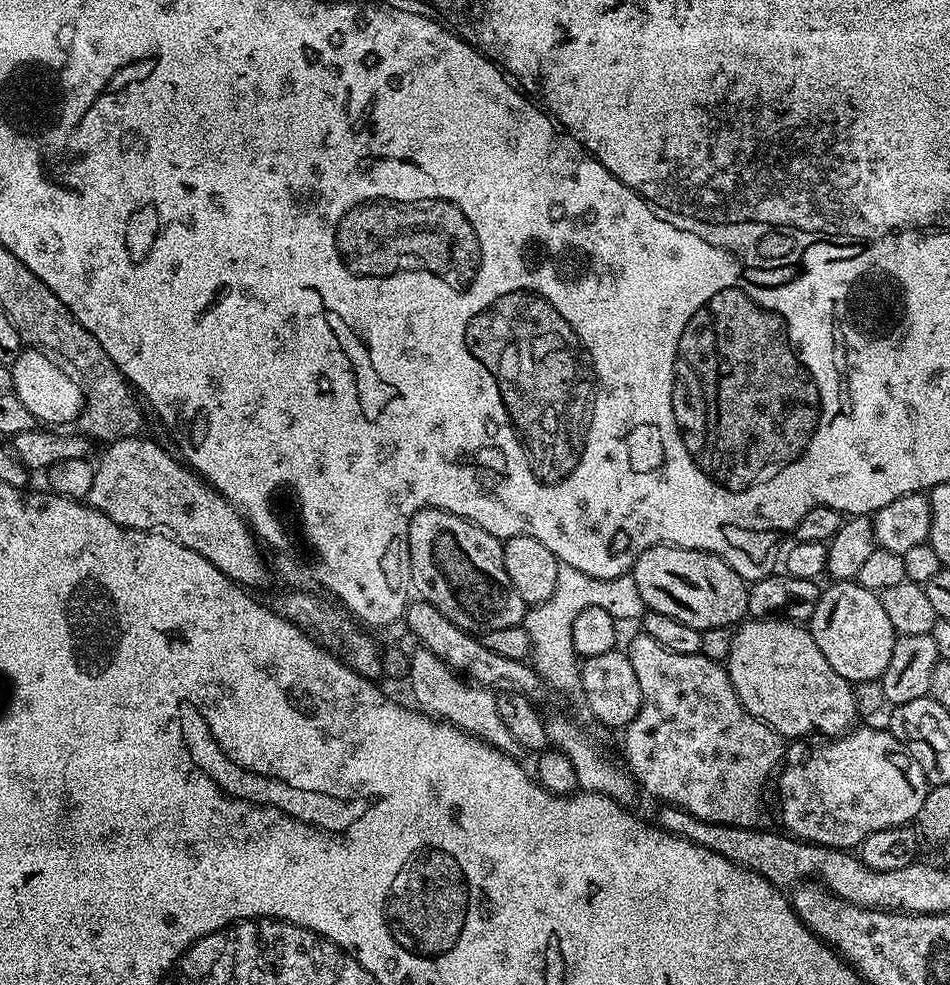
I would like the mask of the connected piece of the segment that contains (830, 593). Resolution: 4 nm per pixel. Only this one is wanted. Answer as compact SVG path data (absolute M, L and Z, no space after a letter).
M850 580L829 585L821 591L810 621L810 631L814 642L818 642L818 650L822 650L822 658L834 666L843 680L879 680L886 666L890 666L890 654L894 654L897 638L890 618L886 618L886 610L882 610L879 595Z

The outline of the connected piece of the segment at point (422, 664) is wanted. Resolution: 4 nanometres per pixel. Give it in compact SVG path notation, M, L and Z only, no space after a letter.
M420 646L417 649L412 656L410 654L406 677L406 684L415 700L413 703L427 715L448 721L455 727L486 740L495 748L502 749L507 756L523 759L526 754L523 746L514 740L498 712L497 695L493 695L489 687L468 683L428 648Z

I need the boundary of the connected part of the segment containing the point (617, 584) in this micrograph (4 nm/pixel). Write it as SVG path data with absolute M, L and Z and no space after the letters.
M561 564L558 570L558 586L550 598L540 604L533 604L524 613L522 627L530 638L532 655L530 663L545 685L548 684L556 692L580 692L580 664L574 650L574 618L586 610L586 606L602 606L610 610L617 618L623 616L643 617L646 609L642 602L642 594L638 594L638 582L634 582L631 574L603 580L590 578L590 574L582 574L582 570L574 570L574 566Z

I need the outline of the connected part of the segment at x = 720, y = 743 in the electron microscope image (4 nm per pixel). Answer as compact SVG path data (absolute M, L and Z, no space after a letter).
M637 634L626 645L626 651L630 658L630 666L634 666L634 674L638 677L638 686L642 690L642 702L640 703L638 714L622 732L622 736L624 736L625 760L623 763L626 765L632 779L636 781L637 785L649 797L652 795L656 800L664 800L660 802L674 808L681 808L683 812L688 812L699 820L705 820L711 824L738 826L739 828L757 827L763 821L760 819L764 816L764 787L767 784L769 787L774 773L779 769L784 758L786 751L785 737L781 736L779 732L775 732L770 725L762 723L757 716L751 716L745 710L738 698L738 694L734 690L734 686L730 682L728 669L721 661L701 656L699 652L695 652L694 654L674 654L674 650L666 650L666 646L658 646L658 642L654 642L654 638L643 634Z

